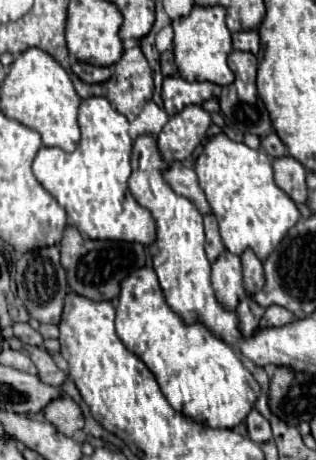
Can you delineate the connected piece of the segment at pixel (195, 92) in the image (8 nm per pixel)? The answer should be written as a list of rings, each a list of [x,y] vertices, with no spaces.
[[[165,77],[163,79],[163,103],[167,115],[179,113],[187,105],[203,105],[207,99],[213,97],[213,83],[189,83],[181,77]]]

